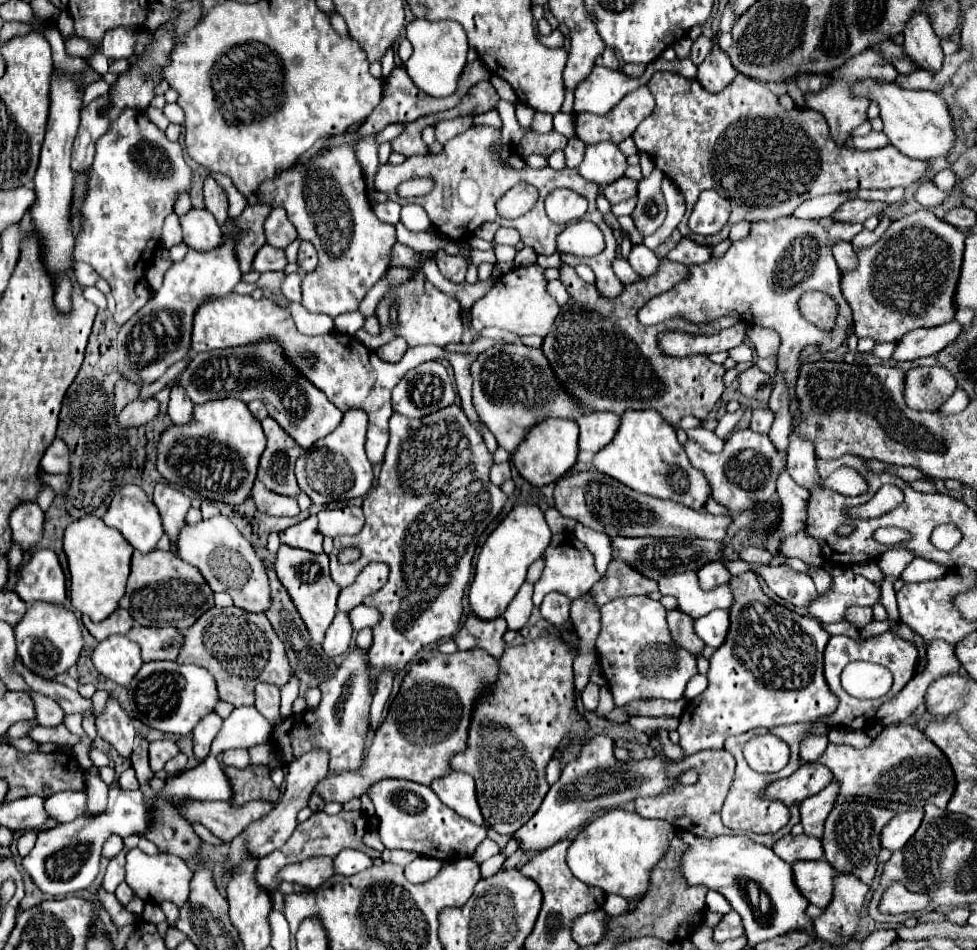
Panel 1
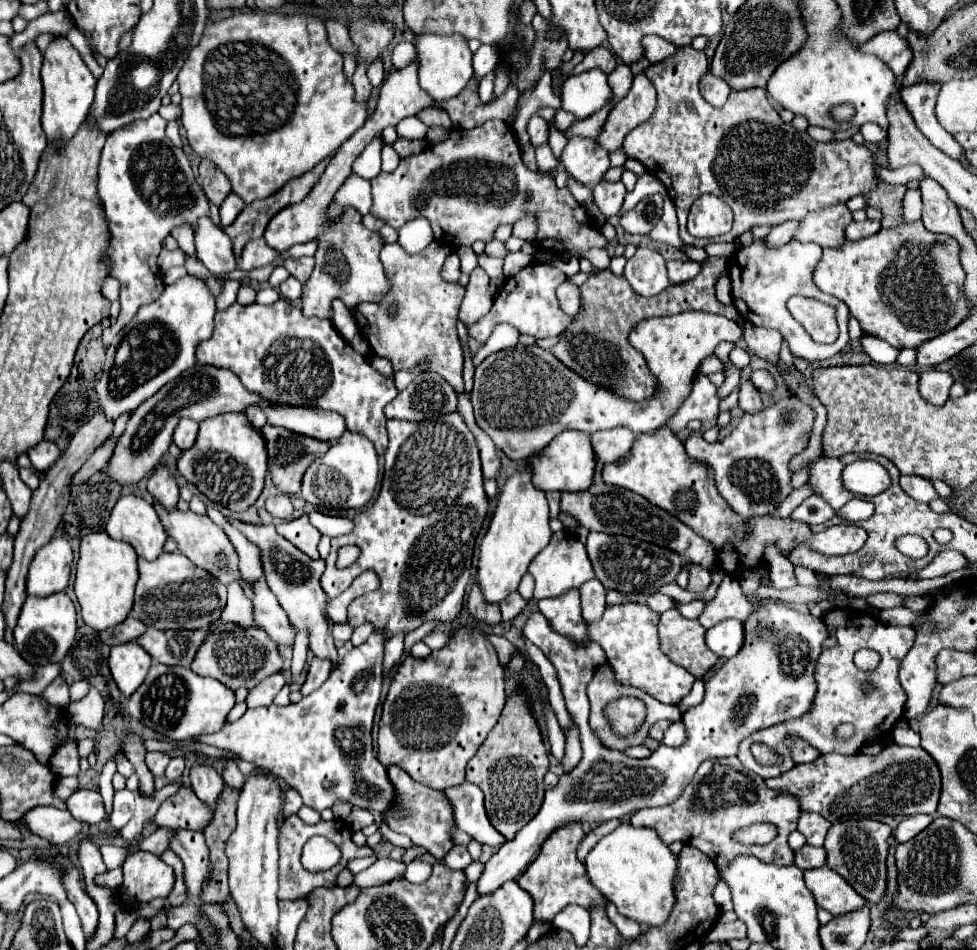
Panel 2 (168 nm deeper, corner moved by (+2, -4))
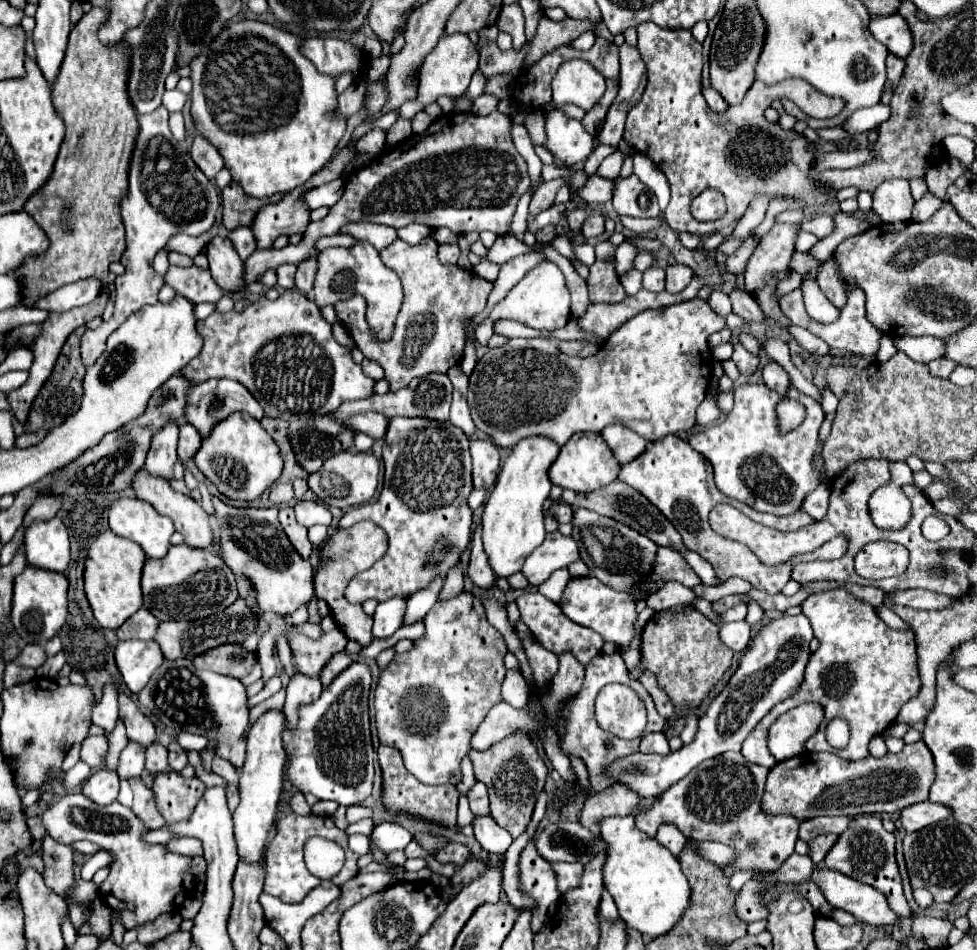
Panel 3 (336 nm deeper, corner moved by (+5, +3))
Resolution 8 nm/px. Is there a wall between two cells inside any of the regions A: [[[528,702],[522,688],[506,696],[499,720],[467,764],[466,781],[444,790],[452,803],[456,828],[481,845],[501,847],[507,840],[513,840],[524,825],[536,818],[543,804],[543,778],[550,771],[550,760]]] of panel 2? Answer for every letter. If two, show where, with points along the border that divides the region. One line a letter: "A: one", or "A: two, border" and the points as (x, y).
A: two, border (466, 781), (473, 782), (482, 792), (486, 815), (490, 822), (507, 839)

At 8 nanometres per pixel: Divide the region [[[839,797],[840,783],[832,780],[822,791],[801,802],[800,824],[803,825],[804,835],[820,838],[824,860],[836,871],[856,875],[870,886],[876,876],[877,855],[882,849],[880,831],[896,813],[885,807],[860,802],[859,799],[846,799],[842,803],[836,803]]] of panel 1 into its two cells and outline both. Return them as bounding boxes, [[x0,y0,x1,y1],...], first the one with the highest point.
[[800,780,840,837],[820,799,895,886]]

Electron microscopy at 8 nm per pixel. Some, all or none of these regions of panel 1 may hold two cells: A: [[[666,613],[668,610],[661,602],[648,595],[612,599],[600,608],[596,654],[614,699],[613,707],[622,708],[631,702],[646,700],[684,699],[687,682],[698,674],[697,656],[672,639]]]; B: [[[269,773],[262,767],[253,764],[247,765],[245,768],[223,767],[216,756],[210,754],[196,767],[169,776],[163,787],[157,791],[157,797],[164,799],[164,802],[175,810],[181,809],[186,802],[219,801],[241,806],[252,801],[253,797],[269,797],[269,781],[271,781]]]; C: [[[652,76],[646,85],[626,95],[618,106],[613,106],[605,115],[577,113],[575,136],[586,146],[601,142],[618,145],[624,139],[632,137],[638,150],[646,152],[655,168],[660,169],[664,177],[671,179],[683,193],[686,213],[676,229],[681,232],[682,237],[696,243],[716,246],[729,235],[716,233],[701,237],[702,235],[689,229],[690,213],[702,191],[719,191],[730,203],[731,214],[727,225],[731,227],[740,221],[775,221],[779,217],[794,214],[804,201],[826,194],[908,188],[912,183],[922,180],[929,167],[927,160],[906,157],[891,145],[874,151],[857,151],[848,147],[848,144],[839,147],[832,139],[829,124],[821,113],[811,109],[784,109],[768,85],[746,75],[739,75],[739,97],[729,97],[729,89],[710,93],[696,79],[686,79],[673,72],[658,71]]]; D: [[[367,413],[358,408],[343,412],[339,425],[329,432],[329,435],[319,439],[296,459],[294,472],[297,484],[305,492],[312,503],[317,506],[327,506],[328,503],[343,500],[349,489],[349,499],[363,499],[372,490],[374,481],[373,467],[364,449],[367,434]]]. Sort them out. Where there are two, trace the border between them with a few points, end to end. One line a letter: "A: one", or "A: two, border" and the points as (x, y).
A: one
B: two, border (223, 767), (224, 774), (230, 780), (233, 791), (231, 802)
C: two, border (646, 83), (653, 97), (654, 106), (650, 113), (634, 129), (632, 136)
D: one

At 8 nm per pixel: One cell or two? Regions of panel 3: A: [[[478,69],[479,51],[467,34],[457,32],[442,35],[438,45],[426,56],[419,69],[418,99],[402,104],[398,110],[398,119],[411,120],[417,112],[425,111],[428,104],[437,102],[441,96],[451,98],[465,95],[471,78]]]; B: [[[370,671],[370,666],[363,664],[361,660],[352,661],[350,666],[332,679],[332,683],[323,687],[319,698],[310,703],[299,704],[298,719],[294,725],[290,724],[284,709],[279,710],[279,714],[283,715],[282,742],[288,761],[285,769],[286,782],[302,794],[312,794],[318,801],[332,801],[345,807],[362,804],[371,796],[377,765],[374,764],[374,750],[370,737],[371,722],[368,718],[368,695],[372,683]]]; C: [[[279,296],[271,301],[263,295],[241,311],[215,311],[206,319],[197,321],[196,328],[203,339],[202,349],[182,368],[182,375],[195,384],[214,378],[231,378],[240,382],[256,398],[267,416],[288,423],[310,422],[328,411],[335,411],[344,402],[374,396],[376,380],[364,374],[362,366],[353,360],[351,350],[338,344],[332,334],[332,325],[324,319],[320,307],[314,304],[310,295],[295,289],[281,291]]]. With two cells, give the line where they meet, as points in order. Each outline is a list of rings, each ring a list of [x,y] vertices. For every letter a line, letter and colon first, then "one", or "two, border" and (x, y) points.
A: one
B: one
C: one

